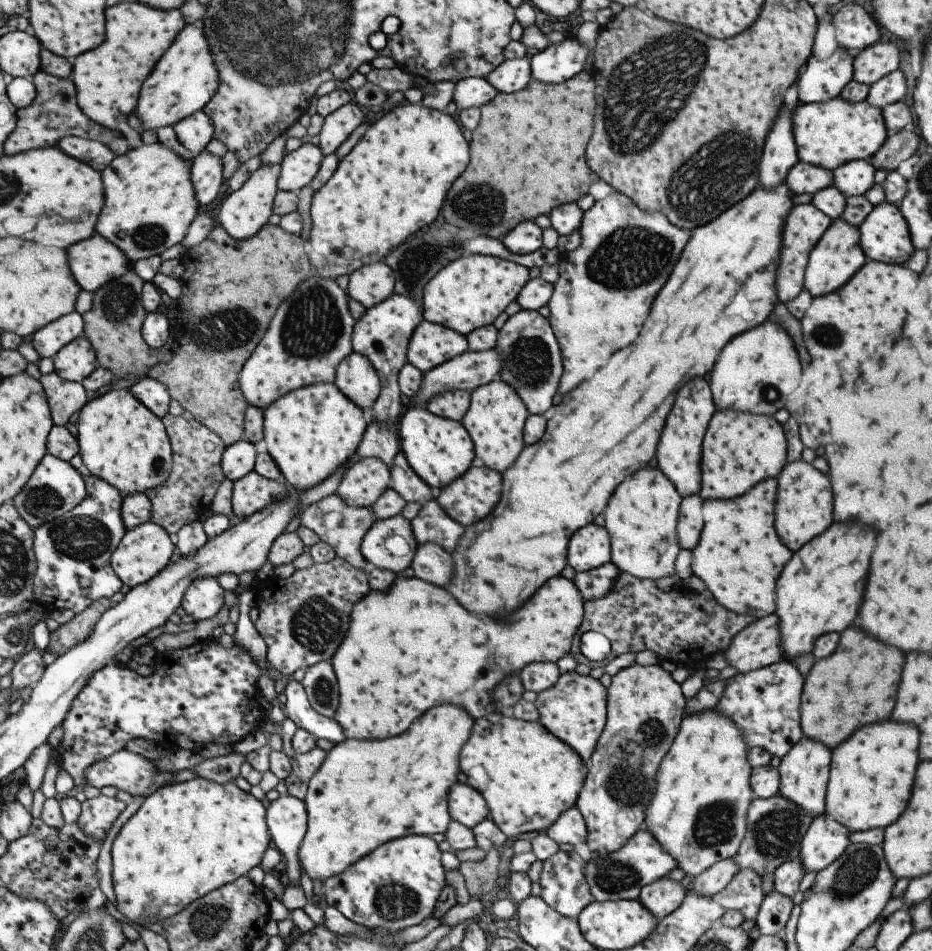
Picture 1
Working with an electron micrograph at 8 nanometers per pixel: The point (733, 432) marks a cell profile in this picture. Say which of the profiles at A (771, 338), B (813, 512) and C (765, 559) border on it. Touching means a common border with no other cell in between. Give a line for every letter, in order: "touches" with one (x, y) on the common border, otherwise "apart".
A: touches (743, 411)
B: touches (779, 470)
C: touches (739, 495)

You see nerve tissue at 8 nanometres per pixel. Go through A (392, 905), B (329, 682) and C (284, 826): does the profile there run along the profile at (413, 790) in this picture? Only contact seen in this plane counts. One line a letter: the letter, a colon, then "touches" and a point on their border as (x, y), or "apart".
A: touches (374, 849)
B: apart
C: touches (305, 828)

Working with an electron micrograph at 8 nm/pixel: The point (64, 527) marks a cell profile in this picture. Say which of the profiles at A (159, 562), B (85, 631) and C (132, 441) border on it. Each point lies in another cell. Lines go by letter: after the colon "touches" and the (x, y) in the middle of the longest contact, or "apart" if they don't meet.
A: touches (111, 559)
B: touches (92, 603)
C: touches (106, 481)

